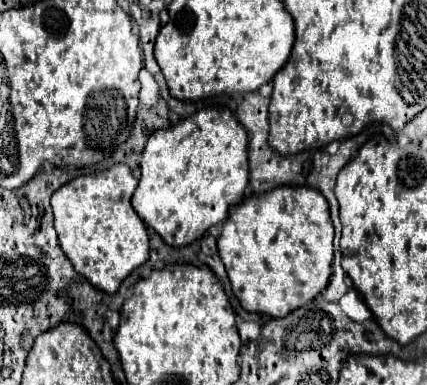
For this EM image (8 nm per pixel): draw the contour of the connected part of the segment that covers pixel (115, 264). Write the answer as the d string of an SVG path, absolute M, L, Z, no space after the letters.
M114 165L106 171L76 177L70 183L62 185L52 195L52 209L54 209L54 229L60 237L60 247L66 257L72 261L74 269L86 277L94 287L106 293L116 293L120 283L148 259L148 229L144 221L132 209L132 193L138 185L138 179L132 175L128 165Z

